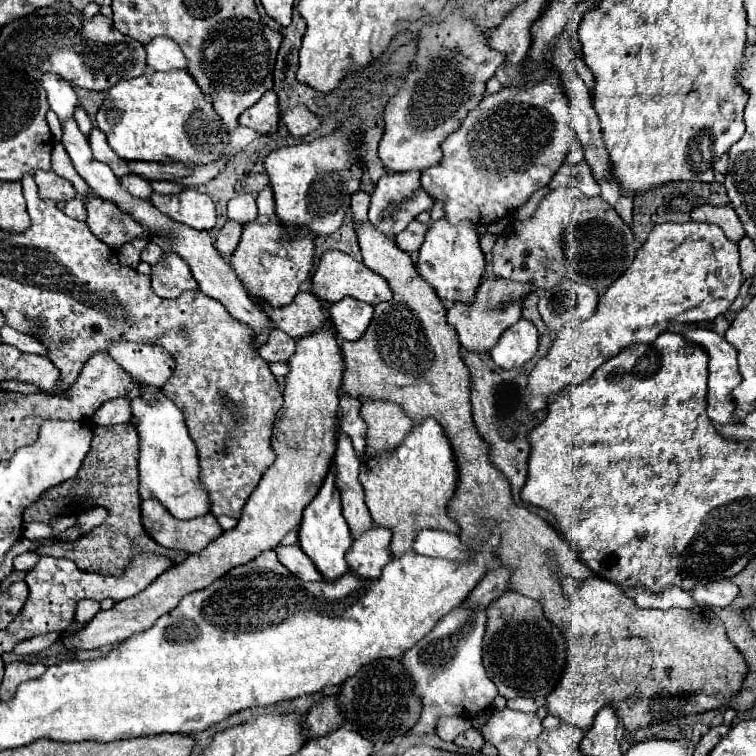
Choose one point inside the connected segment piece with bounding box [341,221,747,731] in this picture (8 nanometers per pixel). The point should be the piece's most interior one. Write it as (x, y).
(651, 665)

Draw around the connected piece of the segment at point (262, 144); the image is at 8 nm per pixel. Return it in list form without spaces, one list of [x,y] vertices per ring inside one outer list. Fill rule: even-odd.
[[[261,135],[259,139],[255,139],[251,145],[247,145],[241,153],[237,153],[229,163],[227,163],[227,169],[223,173],[219,173],[211,183],[207,183],[205,187],[199,187],[201,191],[209,193],[209,197],[215,201],[217,205],[217,225],[215,229],[219,231],[223,225],[225,225],[225,217],[227,217],[227,201],[241,195],[241,193],[259,193],[267,183],[269,183],[269,175],[265,175],[265,169],[263,169],[263,161],[265,157],[277,147],[277,145],[287,145],[291,143],[293,139],[287,137],[287,139],[281,139],[281,137],[275,137],[275,135]]]

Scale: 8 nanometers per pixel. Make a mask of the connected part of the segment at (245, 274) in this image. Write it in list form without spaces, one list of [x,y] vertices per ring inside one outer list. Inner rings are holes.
[[[267,185],[257,195],[259,215],[257,221],[251,221],[243,227],[241,241],[231,255],[231,267],[235,269],[237,277],[241,279],[243,287],[249,291],[253,299],[267,301],[269,305],[289,305],[299,291],[299,285],[311,275],[313,269],[313,255],[315,255],[315,237],[297,227],[289,229],[283,225],[275,213],[275,199],[273,189]]]

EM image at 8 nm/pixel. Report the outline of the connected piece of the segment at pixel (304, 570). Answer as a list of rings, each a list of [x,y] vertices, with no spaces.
[[[277,545],[273,549],[279,557],[279,563],[285,565],[293,575],[303,581],[321,581],[321,573],[315,569],[311,559],[301,551],[299,545]]]

